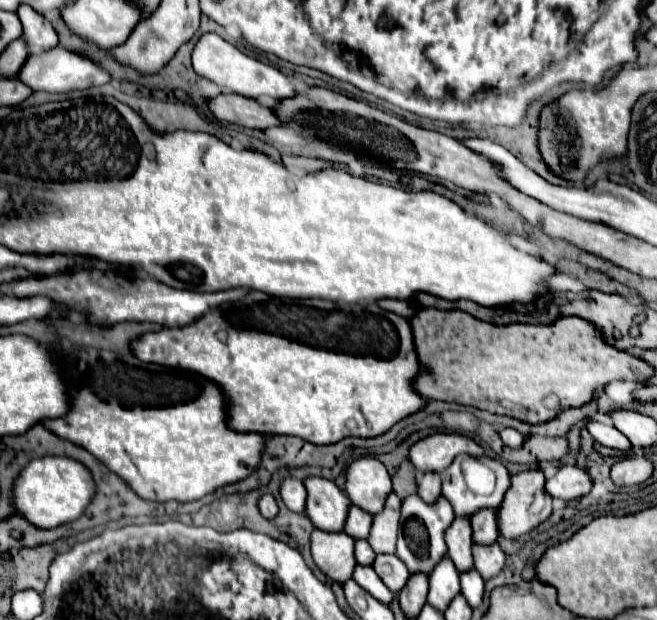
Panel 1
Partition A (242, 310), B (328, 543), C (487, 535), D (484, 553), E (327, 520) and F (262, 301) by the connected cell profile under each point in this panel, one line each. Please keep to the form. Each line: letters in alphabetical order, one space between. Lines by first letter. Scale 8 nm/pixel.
A F
B
C
D
E

